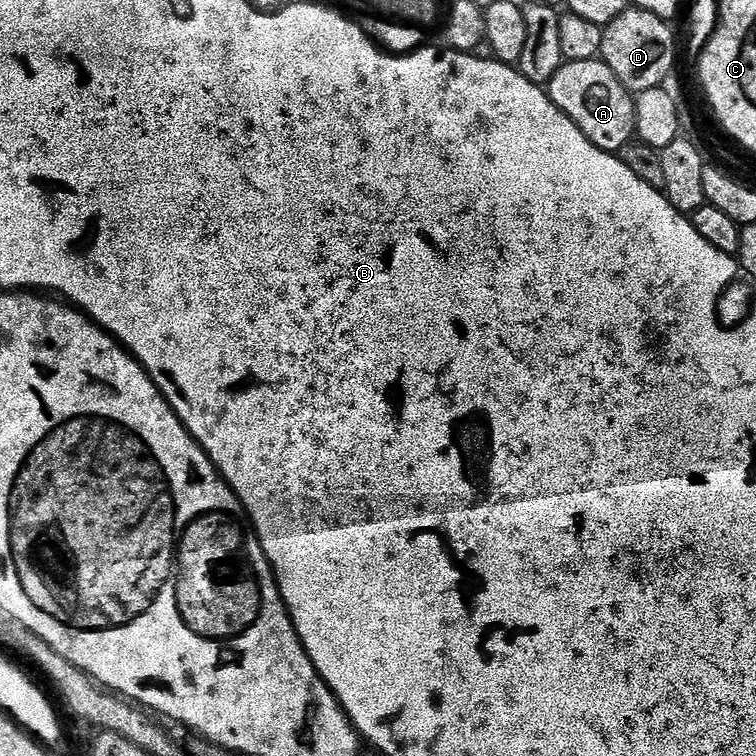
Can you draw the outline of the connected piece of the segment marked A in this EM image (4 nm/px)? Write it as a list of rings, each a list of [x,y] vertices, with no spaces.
[[[603,60],[565,62],[546,86],[546,91],[561,112],[576,123],[578,130],[582,130],[584,137],[598,150],[618,154],[633,139],[636,130],[633,97]]]

